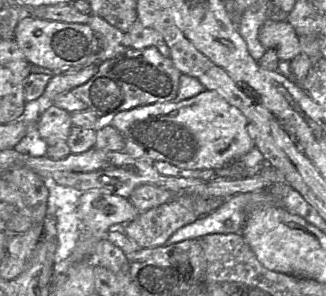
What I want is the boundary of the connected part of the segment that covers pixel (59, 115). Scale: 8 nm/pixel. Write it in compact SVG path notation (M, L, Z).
M55 104L46 109L37 122L38 131L48 145L66 142L73 126L71 114Z

